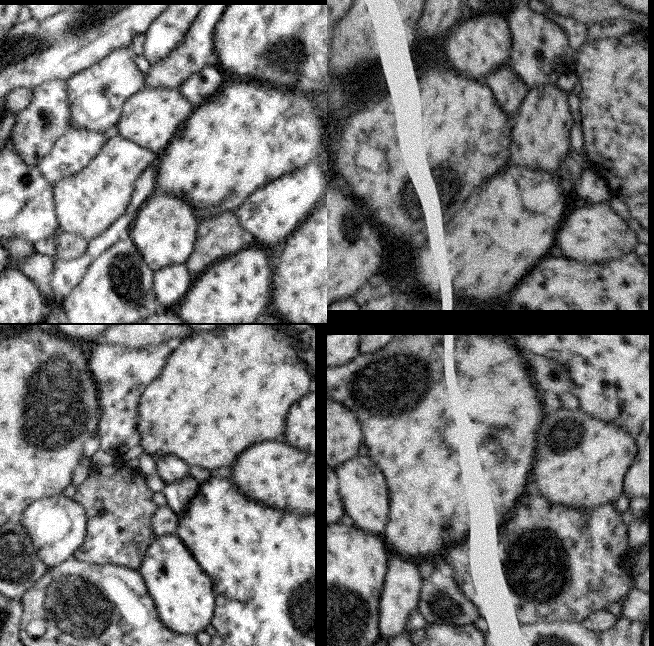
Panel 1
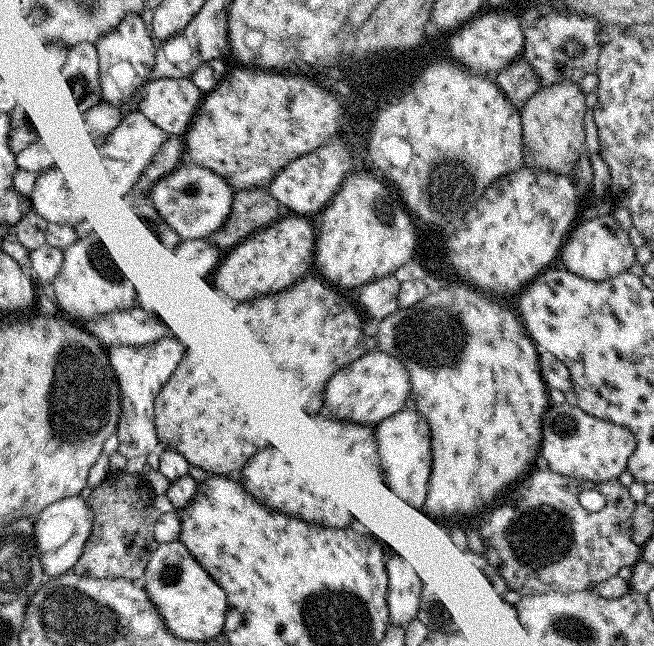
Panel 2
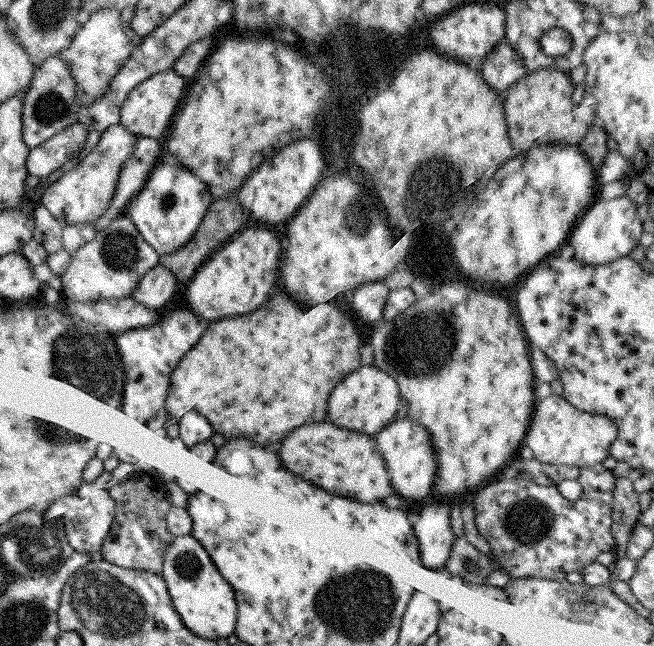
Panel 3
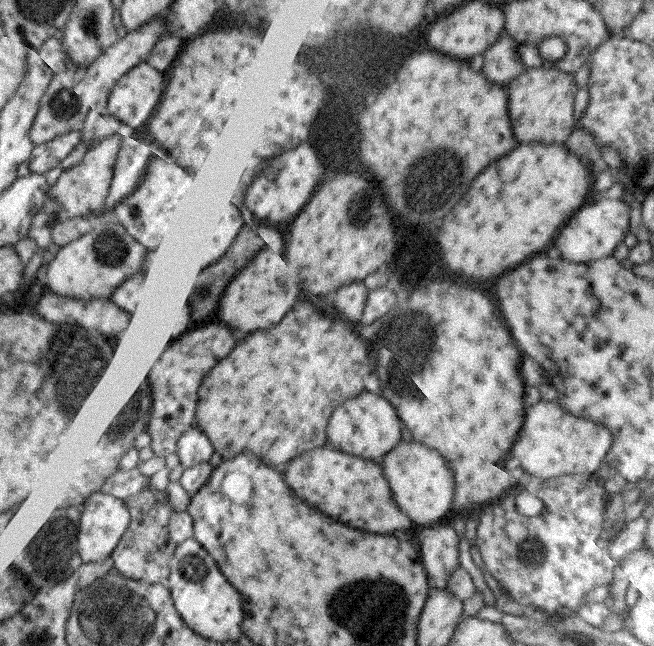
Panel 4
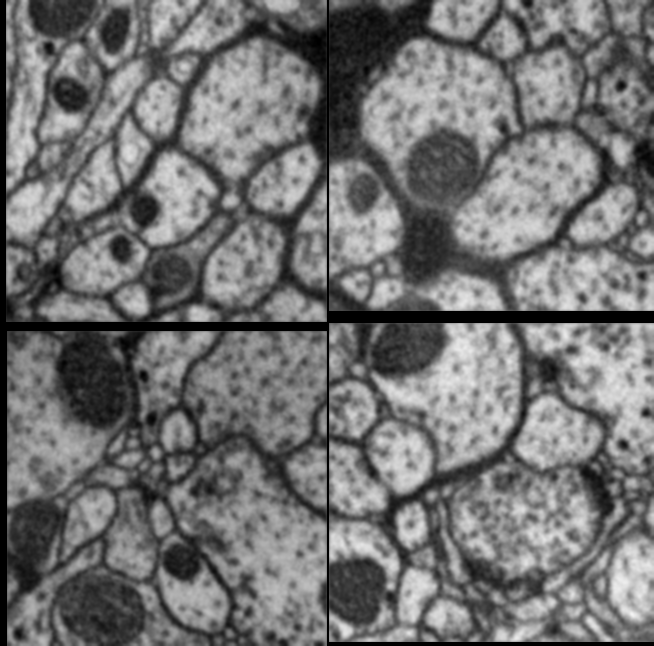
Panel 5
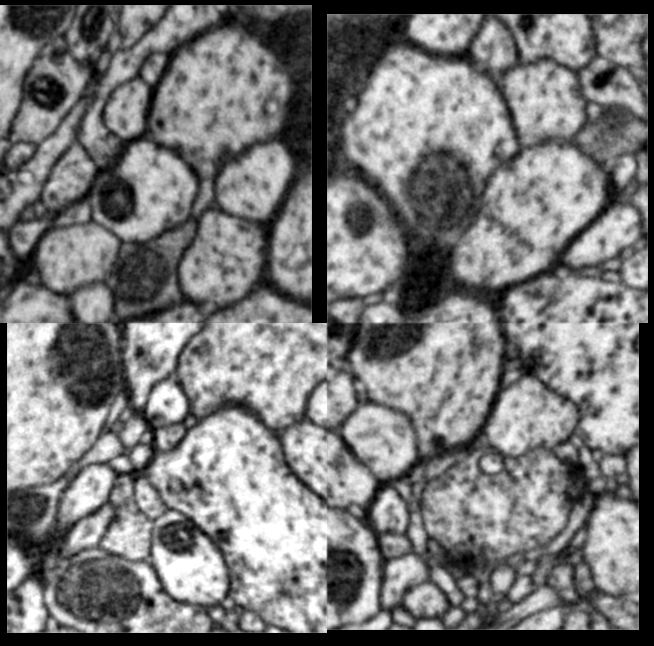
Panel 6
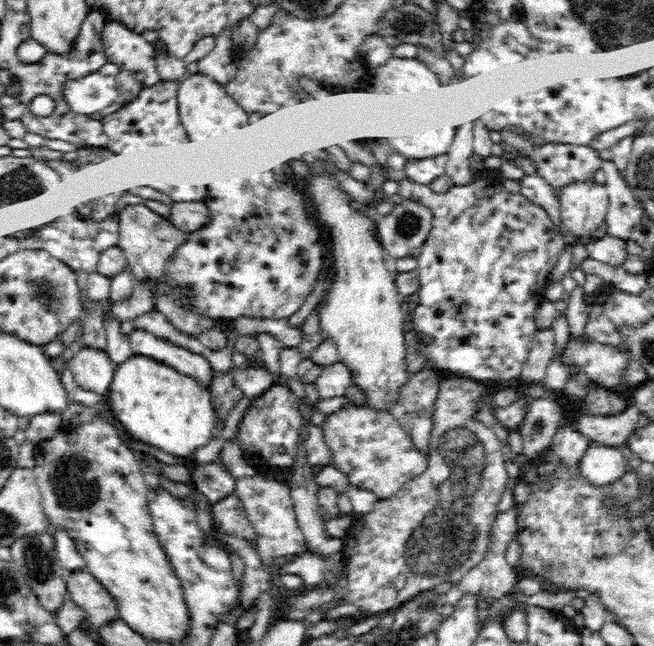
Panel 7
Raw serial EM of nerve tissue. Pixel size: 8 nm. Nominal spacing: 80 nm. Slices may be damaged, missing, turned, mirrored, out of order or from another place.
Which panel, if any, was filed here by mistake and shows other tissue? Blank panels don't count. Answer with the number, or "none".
7

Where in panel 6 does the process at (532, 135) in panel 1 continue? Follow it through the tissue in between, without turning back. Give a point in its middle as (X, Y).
(546, 101)

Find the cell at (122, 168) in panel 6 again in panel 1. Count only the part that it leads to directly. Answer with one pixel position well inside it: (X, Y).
(166, 231)

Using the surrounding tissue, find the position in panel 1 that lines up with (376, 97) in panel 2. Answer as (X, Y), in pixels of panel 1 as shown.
(349, 98)

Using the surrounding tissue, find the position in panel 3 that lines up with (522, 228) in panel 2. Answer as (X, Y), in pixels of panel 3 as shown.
(527, 222)

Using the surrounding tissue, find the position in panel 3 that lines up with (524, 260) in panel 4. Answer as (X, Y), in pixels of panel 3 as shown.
(540, 256)

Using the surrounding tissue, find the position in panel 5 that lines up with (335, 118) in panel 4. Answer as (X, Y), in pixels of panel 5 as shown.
(335, 107)

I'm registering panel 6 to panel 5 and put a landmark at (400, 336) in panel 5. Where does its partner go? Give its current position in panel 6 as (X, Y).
(382, 333)

